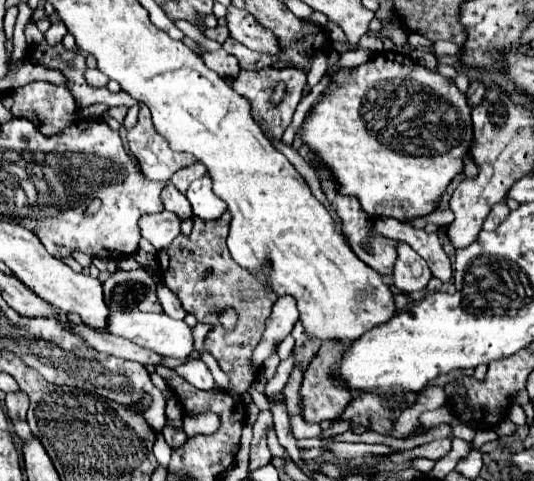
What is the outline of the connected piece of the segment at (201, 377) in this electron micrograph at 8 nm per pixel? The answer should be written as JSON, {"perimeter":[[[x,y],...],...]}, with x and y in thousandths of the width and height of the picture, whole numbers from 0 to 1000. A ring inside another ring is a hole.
{"perimeter":[[[352,748],[337,765],[330,765],[330,778],[367,802],[371,811],[397,811],[401,807],[401,786],[390,769],[390,761],[378,748]]]}

